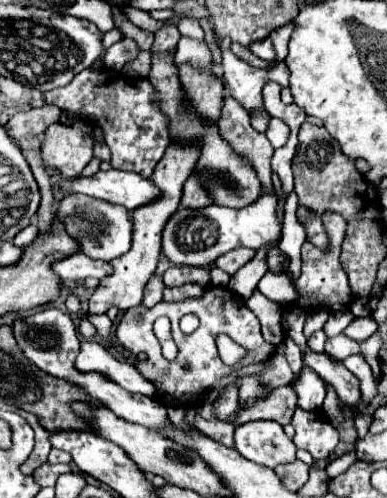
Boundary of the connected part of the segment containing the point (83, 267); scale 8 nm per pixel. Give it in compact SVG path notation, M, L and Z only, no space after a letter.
M73 253L69 257L63 257L53 263L53 271L61 277L65 283L75 283L85 277L95 277L103 279L105 275L111 273L111 265L103 261L93 261L83 253Z

